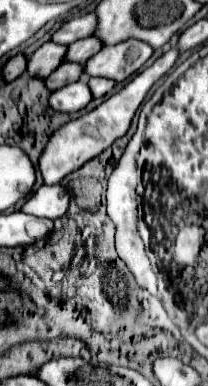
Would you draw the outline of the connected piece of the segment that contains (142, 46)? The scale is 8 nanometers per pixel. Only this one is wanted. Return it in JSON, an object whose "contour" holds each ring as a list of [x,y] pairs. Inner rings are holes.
{"contour":[[[125,40],[123,44],[103,46],[85,62],[85,74],[89,78],[109,78],[123,82],[135,74],[151,54],[151,46],[141,40]]]}

